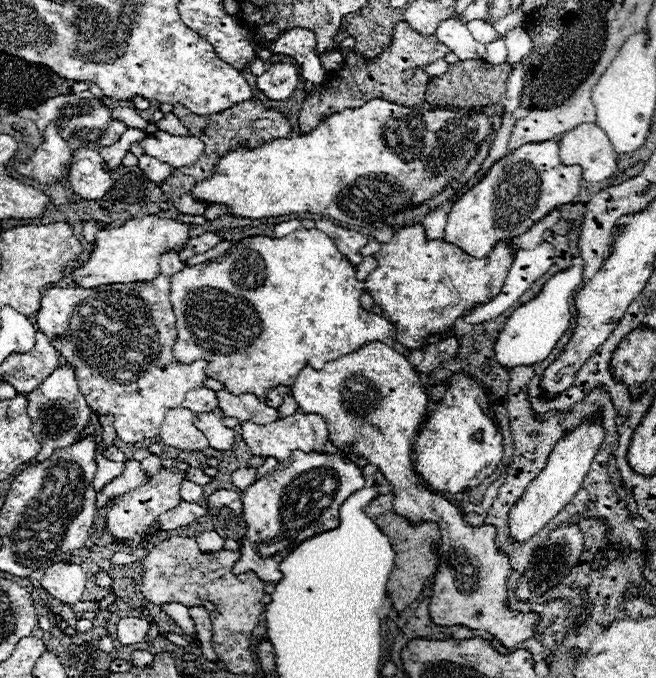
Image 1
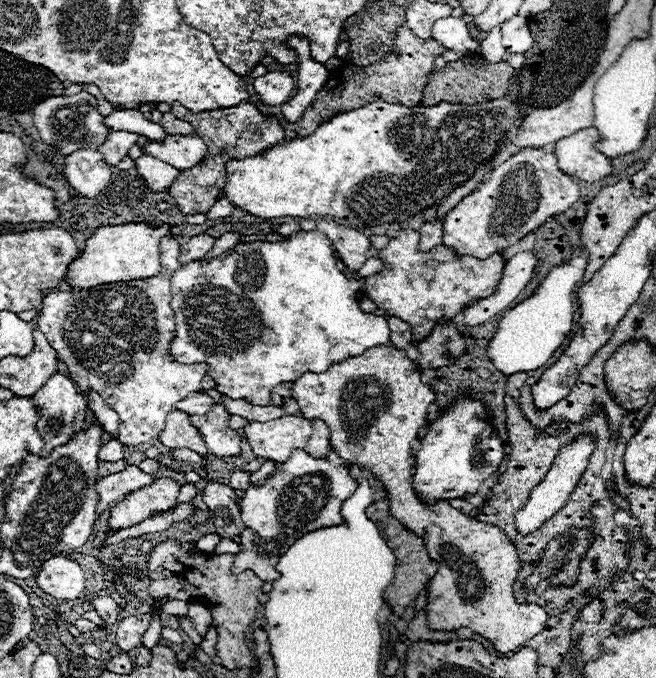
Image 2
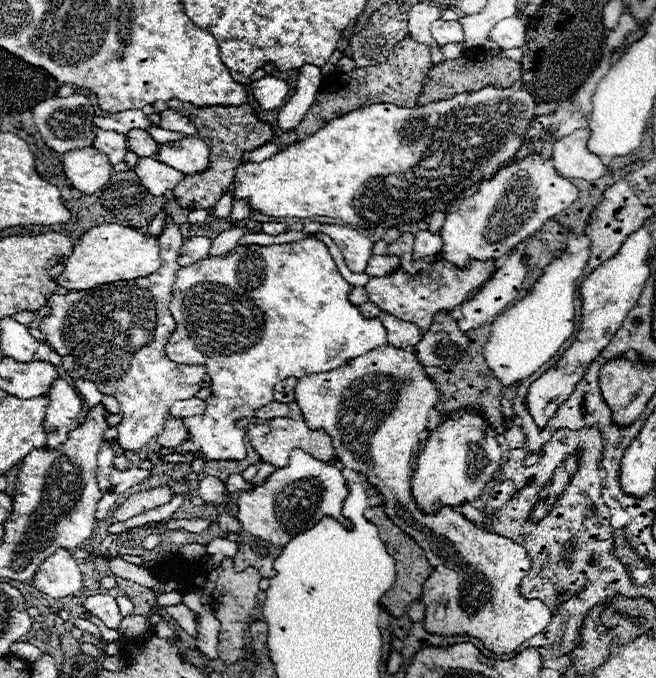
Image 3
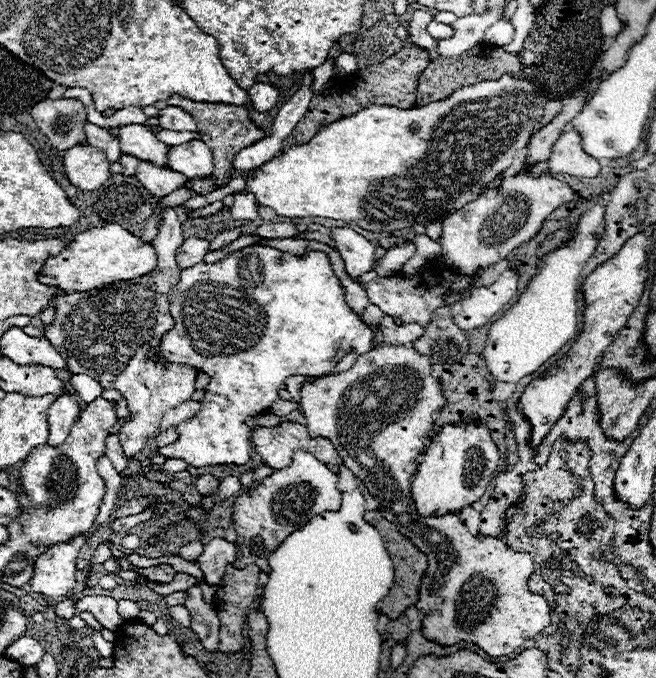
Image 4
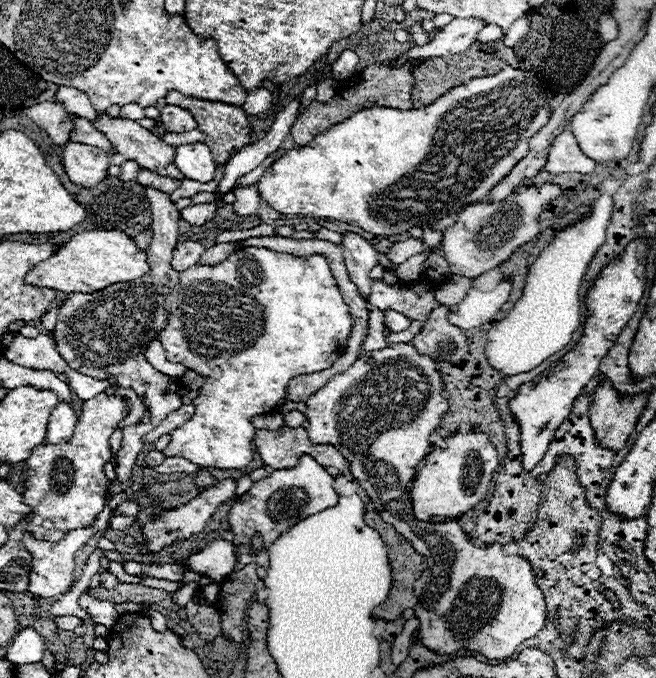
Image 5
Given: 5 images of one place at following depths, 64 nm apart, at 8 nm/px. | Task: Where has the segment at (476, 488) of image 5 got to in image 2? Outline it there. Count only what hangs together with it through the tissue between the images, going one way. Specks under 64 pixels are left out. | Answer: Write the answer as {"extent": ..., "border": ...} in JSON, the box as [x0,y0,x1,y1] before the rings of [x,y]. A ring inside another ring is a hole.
{"extent":[412,398,504,504],"border":[[[470,398],[456,400],[454,406],[446,408],[442,412],[442,416],[434,424],[428,426],[426,436],[420,440],[420,450],[416,452],[416,472],[414,472],[412,486],[414,486],[416,494],[426,504],[436,504],[440,500],[466,498],[466,496],[476,494],[478,488],[482,486],[482,482],[498,470],[502,456],[504,456],[502,442],[490,424],[490,416],[488,416],[486,406],[480,400],[470,400]]]}

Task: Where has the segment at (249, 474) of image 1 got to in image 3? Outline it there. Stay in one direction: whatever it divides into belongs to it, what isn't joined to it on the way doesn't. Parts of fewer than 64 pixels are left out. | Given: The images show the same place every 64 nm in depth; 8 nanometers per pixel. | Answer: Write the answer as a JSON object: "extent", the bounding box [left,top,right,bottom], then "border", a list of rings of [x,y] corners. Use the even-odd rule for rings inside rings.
{"extent":[224,474,250,494],"border":[[[232,474],[232,476],[224,482],[224,486],[226,486],[226,490],[228,490],[230,494],[240,492],[240,490],[248,490],[248,488],[250,488],[250,484],[246,484],[244,478],[242,478],[240,474]]]}

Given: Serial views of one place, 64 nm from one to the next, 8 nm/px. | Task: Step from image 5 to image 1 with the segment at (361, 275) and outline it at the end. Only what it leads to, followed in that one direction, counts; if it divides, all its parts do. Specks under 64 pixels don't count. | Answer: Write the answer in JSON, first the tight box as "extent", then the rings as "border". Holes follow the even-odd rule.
{"extent":[316,220,368,266],"border":[[[316,220],[316,228],[322,230],[326,236],[332,238],[332,242],[336,244],[338,252],[352,264],[352,266],[358,266],[364,256],[360,254],[360,250],[368,244],[368,238],[364,238],[362,234],[354,232],[354,230],[348,230],[348,228],[342,228],[342,226],[336,226],[328,220]]]}

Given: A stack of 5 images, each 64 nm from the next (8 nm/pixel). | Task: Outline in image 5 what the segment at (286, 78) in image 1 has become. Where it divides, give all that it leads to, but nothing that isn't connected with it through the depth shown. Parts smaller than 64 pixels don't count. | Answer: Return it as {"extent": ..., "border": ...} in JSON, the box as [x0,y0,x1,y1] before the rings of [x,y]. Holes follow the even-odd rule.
{"extent":[242,88,272,116],"border":[[[256,88],[248,90],[248,98],[242,104],[242,110],[246,110],[248,116],[256,116],[272,106],[272,94],[266,88]]]}

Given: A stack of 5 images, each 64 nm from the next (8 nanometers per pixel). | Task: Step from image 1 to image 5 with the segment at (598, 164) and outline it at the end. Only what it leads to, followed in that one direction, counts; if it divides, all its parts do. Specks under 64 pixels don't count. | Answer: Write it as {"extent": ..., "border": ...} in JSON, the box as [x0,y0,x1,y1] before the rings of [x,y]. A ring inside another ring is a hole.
{"extent":[544,130,596,174],"border":[[[564,130],[554,140],[544,168],[548,172],[554,172],[554,174],[566,174],[566,172],[590,174],[596,168],[596,162],[590,160],[580,150],[574,134]]]}

